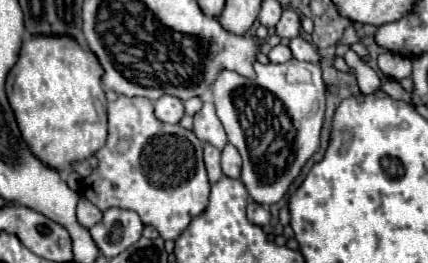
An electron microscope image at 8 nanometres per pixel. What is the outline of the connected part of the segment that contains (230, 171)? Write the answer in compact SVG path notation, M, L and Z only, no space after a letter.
M227 144L221 154L221 168L223 174L229 178L239 178L241 176L241 156L233 144Z

